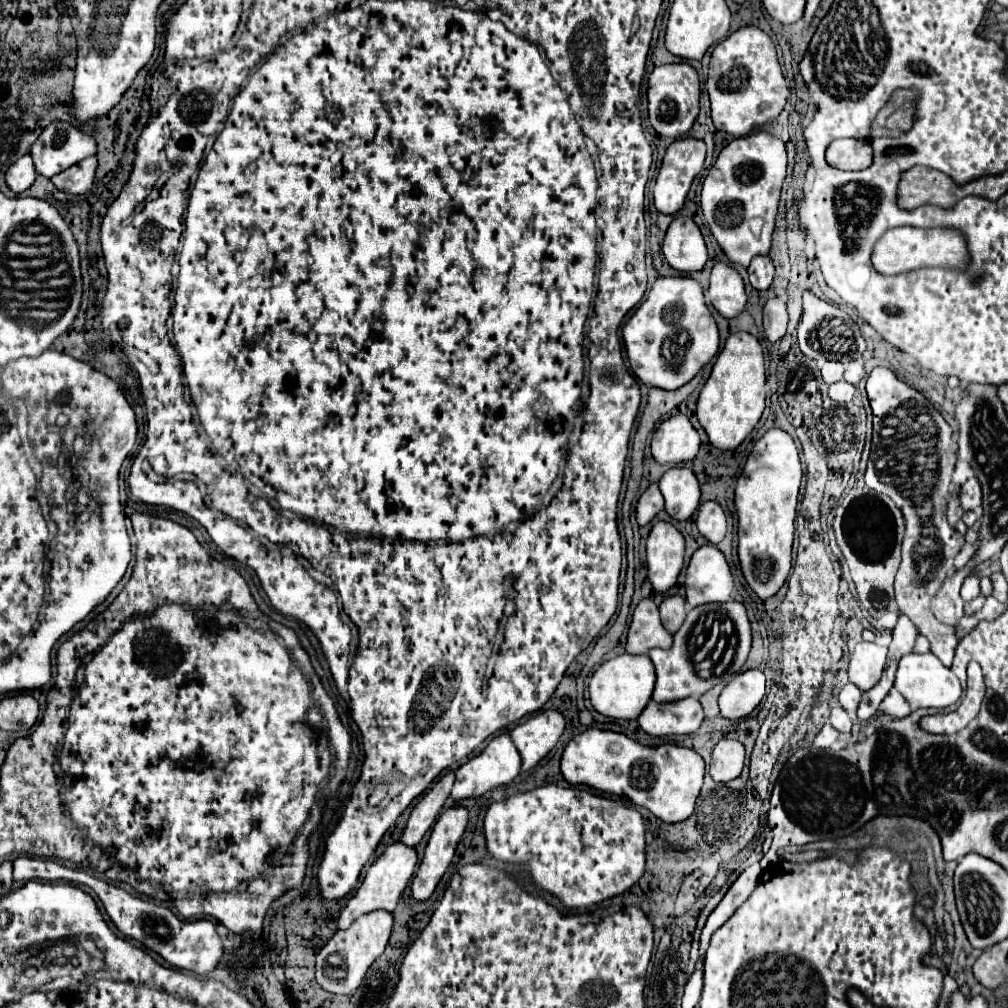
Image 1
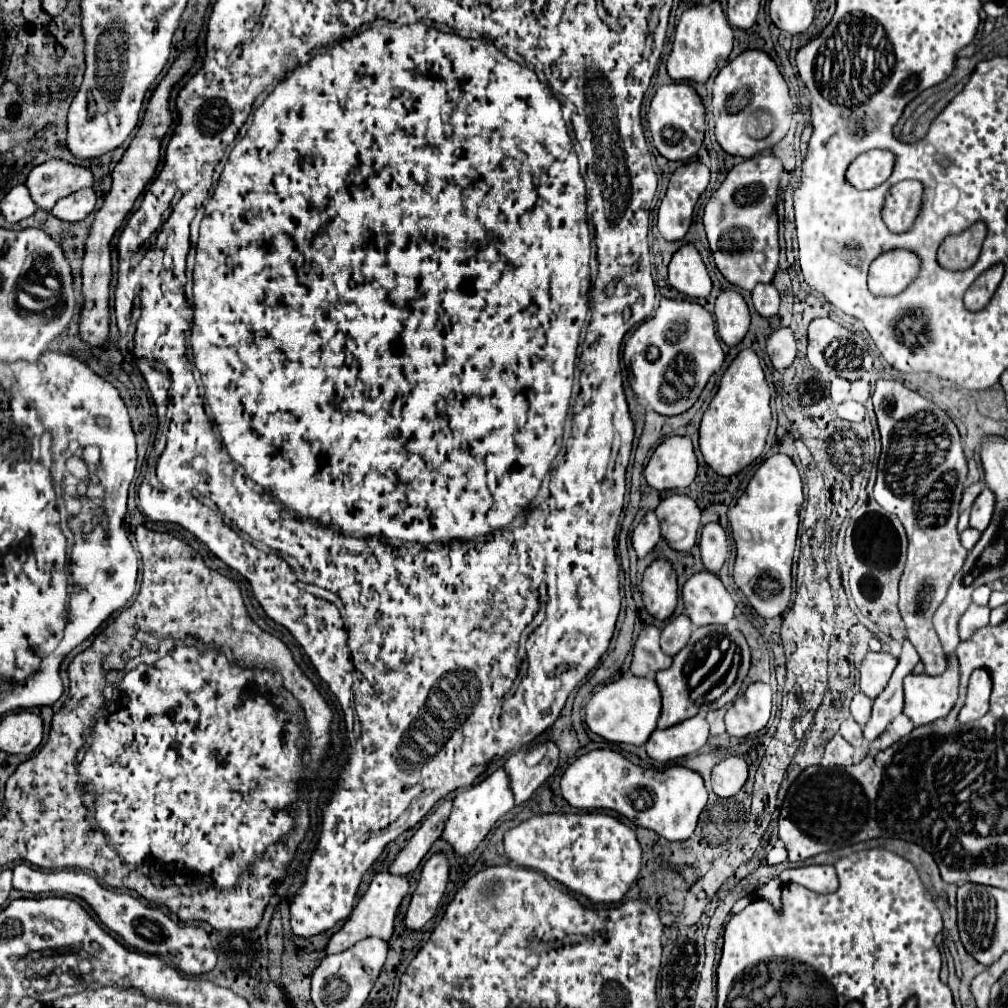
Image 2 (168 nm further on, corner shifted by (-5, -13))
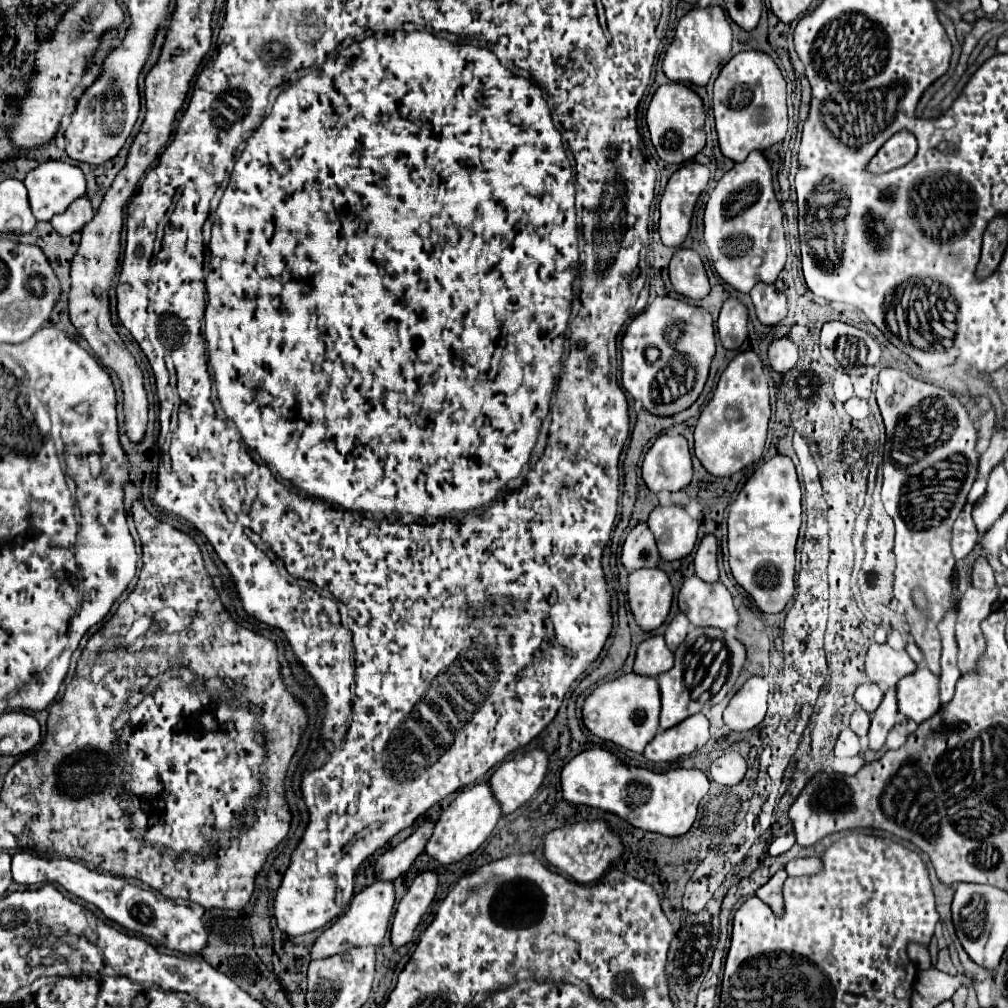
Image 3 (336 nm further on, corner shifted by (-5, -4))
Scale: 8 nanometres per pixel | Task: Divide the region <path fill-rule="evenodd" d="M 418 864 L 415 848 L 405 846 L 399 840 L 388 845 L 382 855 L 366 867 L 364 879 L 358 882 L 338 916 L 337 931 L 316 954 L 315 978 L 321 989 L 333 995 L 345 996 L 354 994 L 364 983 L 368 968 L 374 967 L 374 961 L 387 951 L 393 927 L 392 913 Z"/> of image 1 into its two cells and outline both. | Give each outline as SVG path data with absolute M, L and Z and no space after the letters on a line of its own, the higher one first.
M401 841L388 845L372 864L366 867L366 874L362 882L358 882L356 889L348 897L347 905L340 912L337 930L346 930L358 917L376 910L393 913L401 900L404 889L413 878L419 864L415 848L401 844Z
M376 910L361 915L346 930L337 930L322 946L315 957L315 978L318 986L333 995L350 995L364 983L368 968L387 951L393 927L393 915L384 910Z

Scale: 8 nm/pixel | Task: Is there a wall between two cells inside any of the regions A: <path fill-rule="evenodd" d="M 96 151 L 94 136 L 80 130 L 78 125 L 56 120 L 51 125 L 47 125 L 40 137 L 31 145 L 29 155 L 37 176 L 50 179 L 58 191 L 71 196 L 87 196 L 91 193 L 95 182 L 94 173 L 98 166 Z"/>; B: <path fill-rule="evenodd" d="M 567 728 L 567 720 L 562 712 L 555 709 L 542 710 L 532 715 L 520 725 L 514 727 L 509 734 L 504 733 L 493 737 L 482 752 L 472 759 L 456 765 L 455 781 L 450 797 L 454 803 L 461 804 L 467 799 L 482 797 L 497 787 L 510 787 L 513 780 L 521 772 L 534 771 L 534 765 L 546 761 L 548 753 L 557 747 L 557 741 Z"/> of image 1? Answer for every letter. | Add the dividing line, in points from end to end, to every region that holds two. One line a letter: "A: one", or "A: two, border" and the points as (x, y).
A: two, border (94, 156), (86, 157), (72, 164), (50, 179)
B: two, border (509, 733), (510, 739), (520, 758), (521, 771)

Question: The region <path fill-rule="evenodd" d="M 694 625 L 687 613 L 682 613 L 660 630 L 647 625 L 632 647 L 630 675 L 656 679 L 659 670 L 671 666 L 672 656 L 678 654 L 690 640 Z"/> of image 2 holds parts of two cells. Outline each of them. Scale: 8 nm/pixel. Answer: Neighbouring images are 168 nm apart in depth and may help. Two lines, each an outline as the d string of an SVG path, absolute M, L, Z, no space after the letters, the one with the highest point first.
M682 613L660 630L660 647L668 656L675 656L690 640L694 625L687 613Z
M651 624L639 633L632 647L630 675L656 679L659 670L671 666L672 656L662 652L660 647L660 628Z

